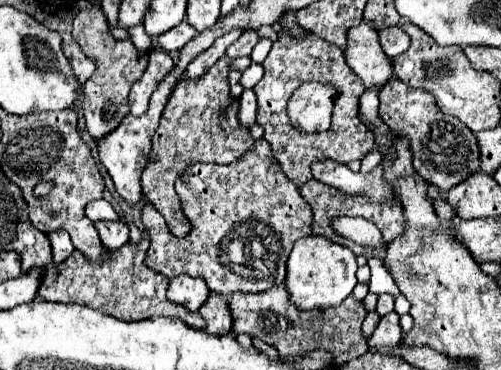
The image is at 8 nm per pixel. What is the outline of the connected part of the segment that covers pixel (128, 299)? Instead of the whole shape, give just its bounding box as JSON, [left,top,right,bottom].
[38,237,204,329]

